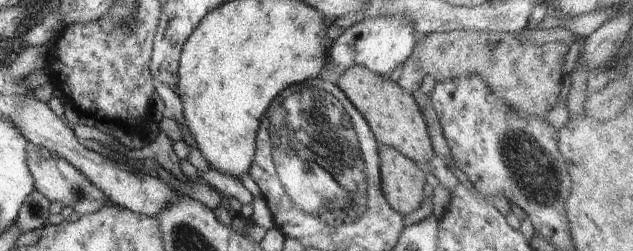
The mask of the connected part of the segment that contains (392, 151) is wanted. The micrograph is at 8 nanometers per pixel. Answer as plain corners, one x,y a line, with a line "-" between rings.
380,145
379,154
381,190
389,205
403,216
418,210
425,198
424,167
394,147

